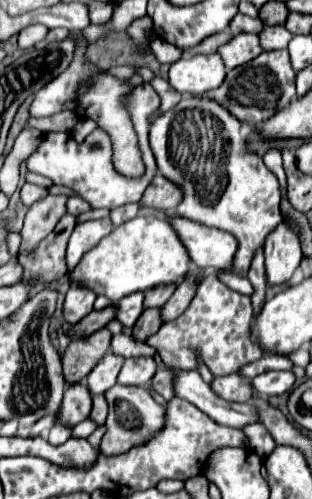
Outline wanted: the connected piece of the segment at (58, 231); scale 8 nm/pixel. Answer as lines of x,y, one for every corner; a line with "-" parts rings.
64,215
56,229
40,243
40,247
32,255
20,255
20,263
24,265
24,277
38,273
40,283
50,283
62,275
66,275
66,243
70,233
76,227
76,217

